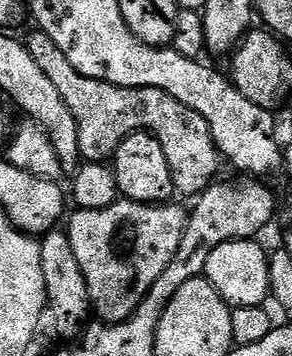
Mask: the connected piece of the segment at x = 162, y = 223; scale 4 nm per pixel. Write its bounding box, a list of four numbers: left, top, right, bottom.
[66,198,189,323]

